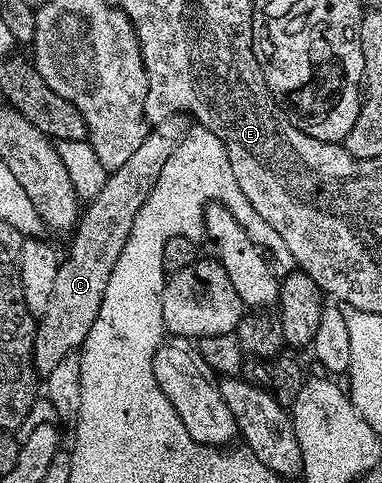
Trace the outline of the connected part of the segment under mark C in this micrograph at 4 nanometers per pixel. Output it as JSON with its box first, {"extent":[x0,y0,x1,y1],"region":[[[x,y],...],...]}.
{"extent":[33,113,191,377],"region":[[[182,113],[163,117],[163,121],[152,124],[148,137],[135,149],[130,157],[119,169],[108,172],[103,189],[94,199],[88,200],[87,206],[80,212],[76,228],[72,232],[73,244],[69,247],[69,256],[58,262],[53,273],[53,288],[51,301],[47,301],[47,309],[36,320],[35,341],[33,342],[33,368],[38,376],[44,377],[59,365],[68,355],[74,354],[81,343],[91,333],[91,325],[95,325],[95,317],[99,317],[99,305],[103,301],[103,293],[107,293],[107,281],[111,281],[111,269],[115,269],[115,261],[119,261],[119,253],[123,253],[123,245],[127,245],[127,237],[131,237],[131,225],[135,225],[135,213],[143,209],[143,201],[155,189],[155,181],[159,181],[159,173],[163,173],[163,165],[167,165],[167,157],[179,149],[183,137],[187,137],[191,119],[188,114]]]}

